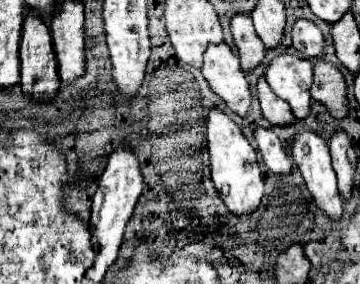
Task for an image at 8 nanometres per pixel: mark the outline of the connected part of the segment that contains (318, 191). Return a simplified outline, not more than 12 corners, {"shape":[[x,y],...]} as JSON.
{"shape":[[313,132],[293,142],[293,158],[319,210],[343,214],[327,142]]}

